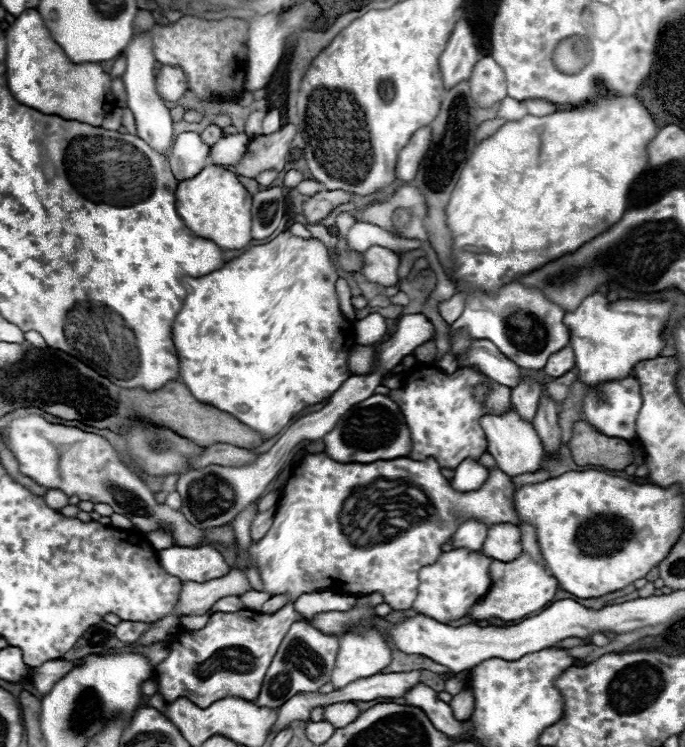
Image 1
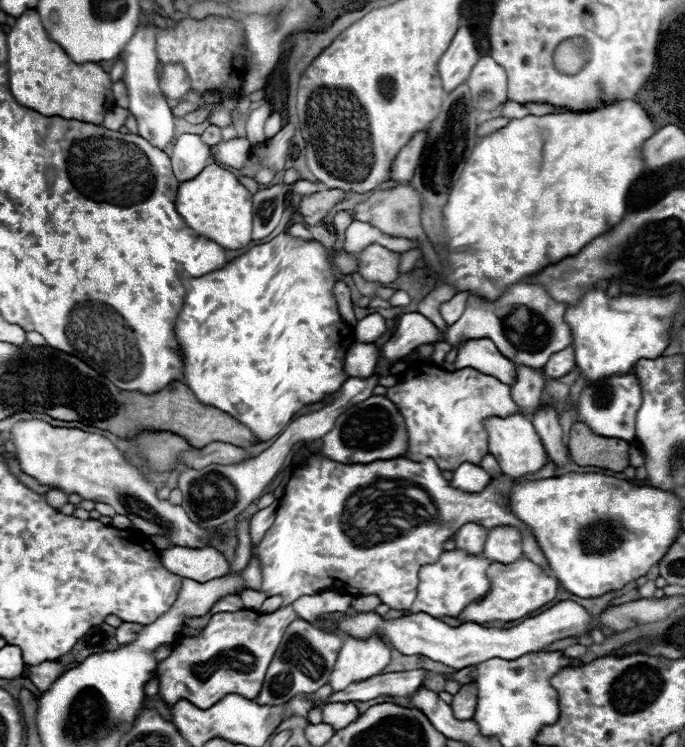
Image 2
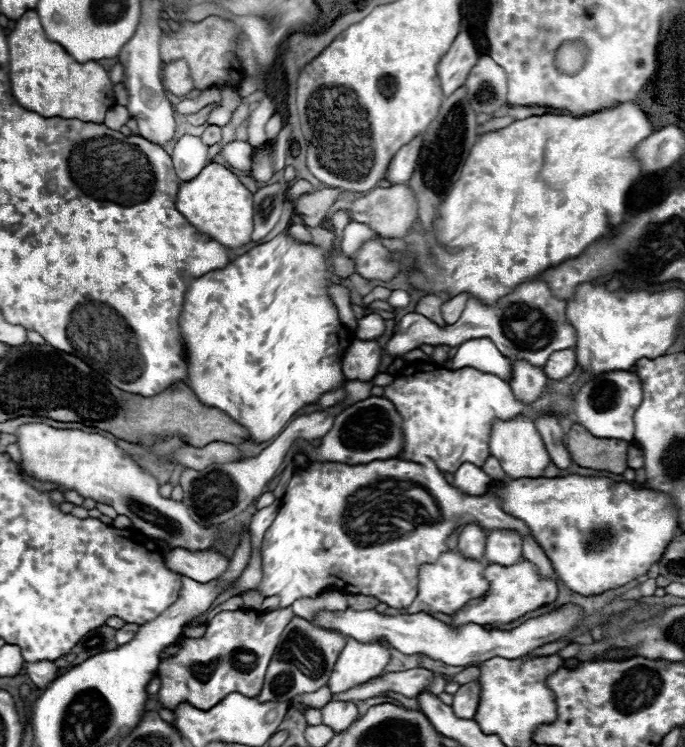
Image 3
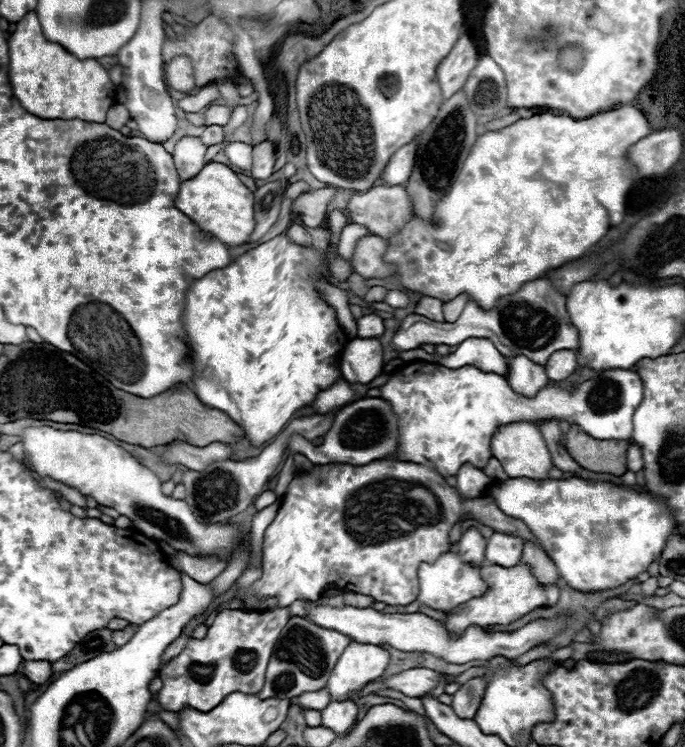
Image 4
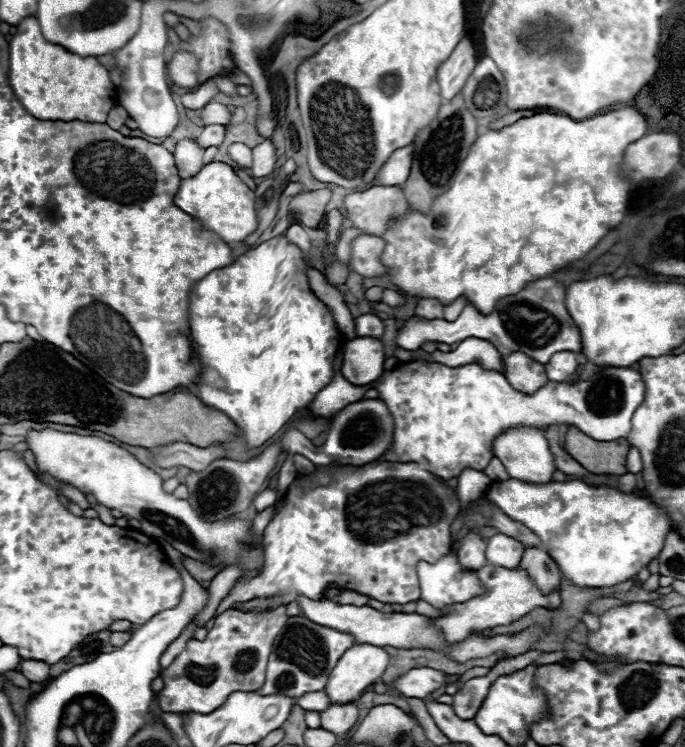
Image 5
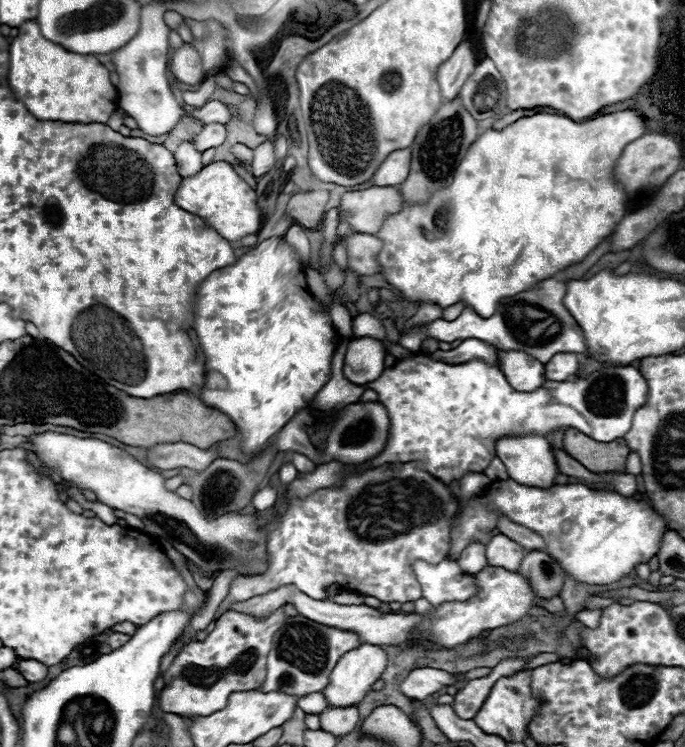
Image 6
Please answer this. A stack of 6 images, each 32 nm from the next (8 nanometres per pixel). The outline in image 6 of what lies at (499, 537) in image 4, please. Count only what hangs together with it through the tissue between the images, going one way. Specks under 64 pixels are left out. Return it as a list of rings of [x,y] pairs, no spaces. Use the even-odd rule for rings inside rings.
[[[504,534],[492,536],[492,540],[486,544],[488,564],[506,568],[510,572],[516,572],[520,568],[520,560],[524,558],[524,554],[526,554],[526,550]]]

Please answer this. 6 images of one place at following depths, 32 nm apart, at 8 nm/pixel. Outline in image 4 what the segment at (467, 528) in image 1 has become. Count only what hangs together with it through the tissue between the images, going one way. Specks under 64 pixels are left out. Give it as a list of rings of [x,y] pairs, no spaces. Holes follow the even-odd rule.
[[[470,526],[460,542],[458,542],[458,554],[464,562],[470,562],[470,564],[484,564],[484,548],[486,548],[486,538],[480,534],[478,528]]]

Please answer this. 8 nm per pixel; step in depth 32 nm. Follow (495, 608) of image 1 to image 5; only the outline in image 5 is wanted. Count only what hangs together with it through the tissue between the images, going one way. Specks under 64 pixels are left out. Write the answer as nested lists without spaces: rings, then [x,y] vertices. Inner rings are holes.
[[[486,564],[484,568],[478,570],[478,576],[482,580],[482,584],[486,586],[484,594],[474,596],[472,600],[464,602],[464,604],[456,604],[452,608],[444,608],[442,618],[434,618],[434,624],[444,632],[446,642],[460,642],[464,640],[464,636],[468,636],[472,630],[486,630],[486,628],[494,628],[494,626],[506,626],[522,616],[526,616],[530,610],[542,606],[542,608],[556,608],[560,604],[560,594],[558,590],[552,590],[550,594],[542,594],[534,580],[528,576],[528,572],[524,568],[500,568],[500,566],[490,566]]]

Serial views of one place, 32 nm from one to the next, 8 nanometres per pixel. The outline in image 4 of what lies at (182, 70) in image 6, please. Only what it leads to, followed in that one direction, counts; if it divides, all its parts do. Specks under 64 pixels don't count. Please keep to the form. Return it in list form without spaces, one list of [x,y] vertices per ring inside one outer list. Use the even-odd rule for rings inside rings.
[[[178,56],[176,60],[170,60],[164,66],[164,78],[166,86],[170,90],[178,90],[182,94],[194,90],[194,76],[192,76],[192,64],[188,58]]]

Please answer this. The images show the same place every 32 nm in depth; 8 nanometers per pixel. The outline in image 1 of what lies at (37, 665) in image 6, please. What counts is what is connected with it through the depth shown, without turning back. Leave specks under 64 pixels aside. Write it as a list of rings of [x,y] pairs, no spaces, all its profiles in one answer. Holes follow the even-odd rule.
[[[62,658],[50,660],[50,662],[42,664],[42,666],[38,666],[36,672],[32,674],[32,680],[34,680],[36,690],[38,690],[42,696],[48,694],[50,688],[52,688],[60,678],[64,678],[70,670],[74,670],[74,668],[76,668],[74,662],[68,662],[68,660],[62,660]]]

